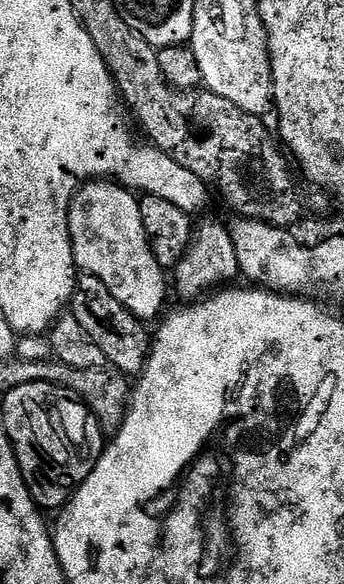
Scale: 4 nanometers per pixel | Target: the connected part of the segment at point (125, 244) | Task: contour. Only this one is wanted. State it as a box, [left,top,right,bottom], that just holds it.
[68,179,170,322]

